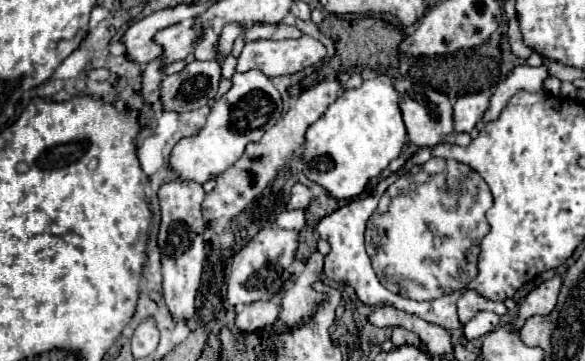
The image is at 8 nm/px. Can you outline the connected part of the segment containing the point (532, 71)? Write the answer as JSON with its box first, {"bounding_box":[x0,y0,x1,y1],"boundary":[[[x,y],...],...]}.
{"bounding_box":[482,66,548,124],"boundary":[[[516,66],[512,70],[512,74],[498,84],[494,96],[490,98],[490,108],[488,112],[484,114],[482,122],[488,124],[492,120],[498,120],[500,112],[506,108],[508,100],[518,92],[518,90],[526,90],[526,92],[540,92],[542,90],[542,84],[548,76],[548,70],[546,66],[540,67],[532,66]]]}

